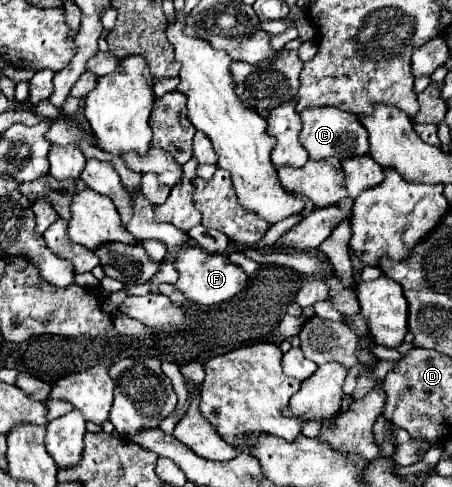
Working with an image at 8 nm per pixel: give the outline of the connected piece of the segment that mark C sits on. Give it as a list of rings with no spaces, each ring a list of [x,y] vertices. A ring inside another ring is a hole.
[[[331,105],[307,107],[305,111],[301,111],[301,121],[303,121],[303,129],[299,135],[301,145],[305,147],[309,157],[315,161],[327,159],[327,157],[335,157],[335,159],[343,161],[347,157],[367,153],[367,129],[349,111],[343,111],[343,109],[337,109]]]

